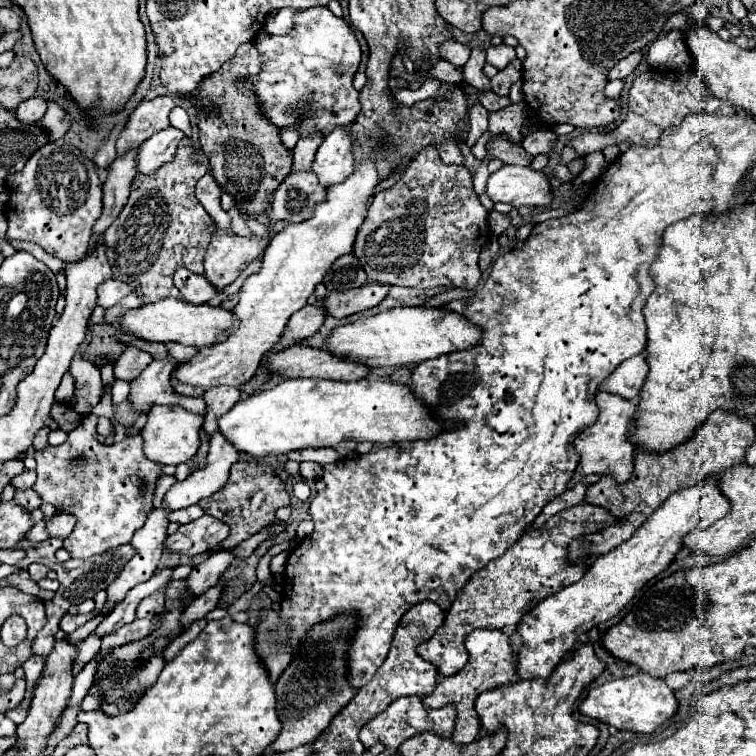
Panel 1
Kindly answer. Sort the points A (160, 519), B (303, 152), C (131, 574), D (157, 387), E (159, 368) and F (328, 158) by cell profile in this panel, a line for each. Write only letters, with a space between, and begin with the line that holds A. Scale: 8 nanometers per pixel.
A C
B
D E
F

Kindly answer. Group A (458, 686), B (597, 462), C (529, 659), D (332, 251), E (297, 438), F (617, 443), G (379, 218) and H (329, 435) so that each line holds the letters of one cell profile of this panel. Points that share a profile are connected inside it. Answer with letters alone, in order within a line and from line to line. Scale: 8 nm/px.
A
B F
C
D
E H
G

